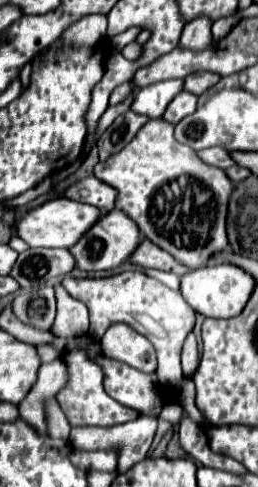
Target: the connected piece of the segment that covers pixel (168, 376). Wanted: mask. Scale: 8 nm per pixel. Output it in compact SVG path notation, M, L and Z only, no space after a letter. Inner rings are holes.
M125 271L113 277L105 277L105 279L73 279L73 277L63 277L61 285L65 287L65 291L83 301L89 309L89 317L91 317L91 329L95 337L103 337L103 333L107 331L107 327L111 323L127 323L131 325L137 333L145 335L156 349L158 366L156 375L162 385L166 383L177 382L179 401L185 409L186 415L195 422L202 424L203 416L195 405L195 385L193 380L183 377L181 368L181 351L185 337L189 335L189 331L195 325L195 311L191 309L191 305L187 305L187 301L183 301L181 293L171 291L169 287L165 287L163 283L151 279L149 275L141 273L141 271Z

